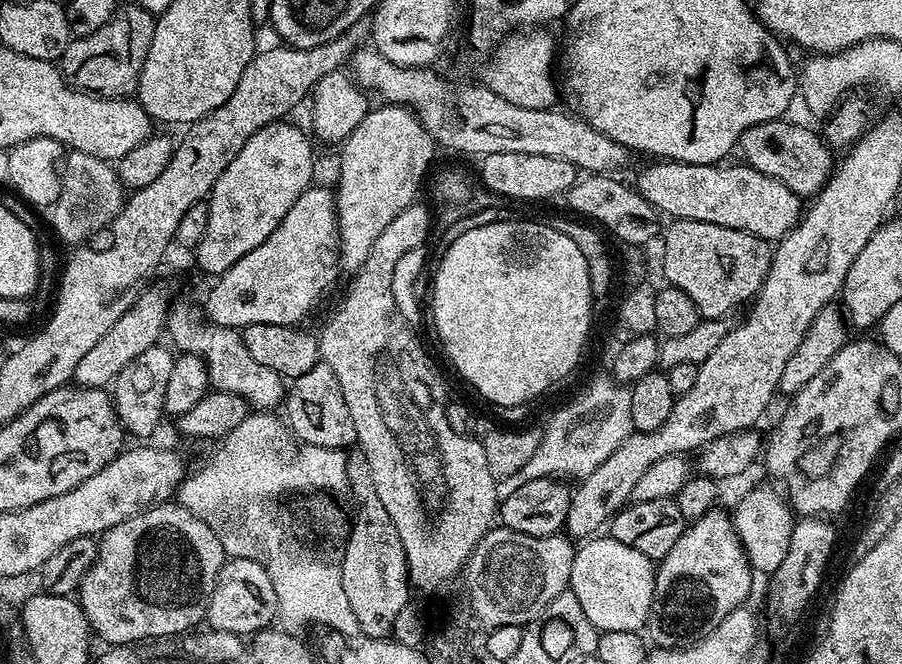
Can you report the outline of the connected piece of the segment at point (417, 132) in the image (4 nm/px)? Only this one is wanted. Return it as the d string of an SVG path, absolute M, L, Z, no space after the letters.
M387 104L373 107L354 126L354 130L344 141L340 152L340 181L334 184L336 197L336 231L340 238L340 268L354 274L366 262L366 254L370 254L370 246L382 235L382 230L402 214L412 204L417 203L420 183L432 164L432 148L434 141L428 131L424 129L415 112L399 105Z

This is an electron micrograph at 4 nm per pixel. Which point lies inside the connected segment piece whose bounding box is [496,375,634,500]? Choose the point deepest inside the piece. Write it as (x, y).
(580, 436)

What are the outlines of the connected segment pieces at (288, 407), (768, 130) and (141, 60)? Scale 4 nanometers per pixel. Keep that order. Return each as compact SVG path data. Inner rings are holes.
M317 361L317 364L294 380L284 399L284 411L295 436L303 445L318 445L321 448L338 448L341 450L356 444L357 431L354 418L347 409L342 396L341 386L329 364Z
M788 118L771 120L765 124L750 126L750 130L743 132L738 152L744 155L741 156L743 163L750 165L755 172L782 182L798 197L815 198L834 173L833 149L825 143L821 133L816 132L811 132L800 124L791 124Z
M134 2L121 3L116 9L116 13L110 18L110 22L106 22L106 26L102 26L102 30L94 30L94 34L89 36L75 37L68 43L58 61L58 67L63 72L64 79L71 87L82 92L91 92L109 98L131 97L139 89L140 71L146 62L146 54L150 50L150 38L154 38L155 25L156 16L153 13Z

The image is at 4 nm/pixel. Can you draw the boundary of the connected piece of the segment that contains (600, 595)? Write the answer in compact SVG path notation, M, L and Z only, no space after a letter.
M611 534L585 539L577 547L568 582L570 591L578 598L578 602L582 602L582 610L586 610L586 618L590 618L590 622L601 633L639 633L647 625L656 597L654 561L646 558L646 554L638 554L638 550L618 542Z

